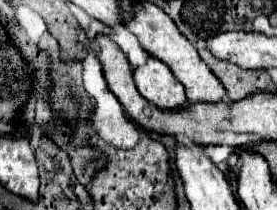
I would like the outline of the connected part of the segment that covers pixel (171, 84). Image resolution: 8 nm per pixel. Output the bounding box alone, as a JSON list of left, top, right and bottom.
[134,55,186,109]

